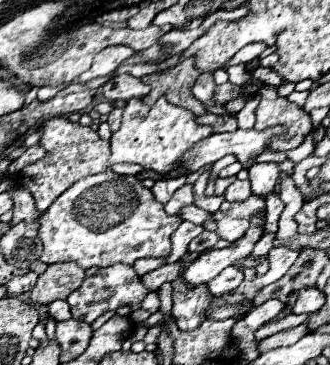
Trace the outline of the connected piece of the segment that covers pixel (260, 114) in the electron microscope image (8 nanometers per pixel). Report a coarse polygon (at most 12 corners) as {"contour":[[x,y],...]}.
{"contour":[[274,86],[260,88],[256,130],[286,126],[272,150],[292,150],[300,142],[312,120],[298,104],[280,98]]}

